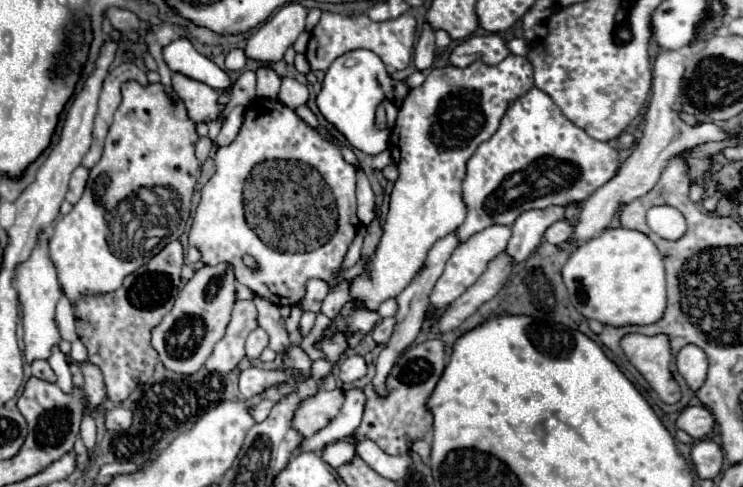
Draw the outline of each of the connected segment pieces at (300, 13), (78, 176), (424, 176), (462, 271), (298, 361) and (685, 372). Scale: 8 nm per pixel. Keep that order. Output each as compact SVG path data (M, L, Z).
M300 4L282 6L270 20L260 26L246 42L246 58L260 64L276 64L284 58L284 52L304 32L306 8Z
M78 166L78 168L72 172L70 188L68 188L68 194L66 194L66 200L68 200L70 204L76 204L76 202L80 200L80 196L84 194L86 182L88 182L88 168Z
M510 54L498 66L476 60L466 68L452 64L434 68L422 86L408 92L390 136L390 154L400 178L390 194L390 212L370 262L372 270L352 282L352 298L376 310L386 298L400 294L424 264L424 254L432 244L464 222L468 212L462 198L466 162L482 142L494 136L510 102L516 102L532 86L530 60Z
M488 226L486 230L476 232L472 238L468 238L466 242L462 242L462 244L456 248L456 252L452 254L452 258L446 262L444 274L442 274L440 280L436 282L434 290L430 292L430 304L428 304L426 316L432 318L436 310L444 310L444 308L450 306L466 288L470 288L470 286L480 278L480 274L486 270L488 262L490 262L492 258L496 258L502 250L506 250L508 238L510 238L510 228L508 228L508 226Z
M292 346L284 352L280 368L282 370L296 370L304 378L308 378L308 376L312 376L312 358L300 346Z
M692 344L684 346L676 356L676 366L692 392L696 392L704 384L708 360L704 358L704 352L698 346L692 346Z

